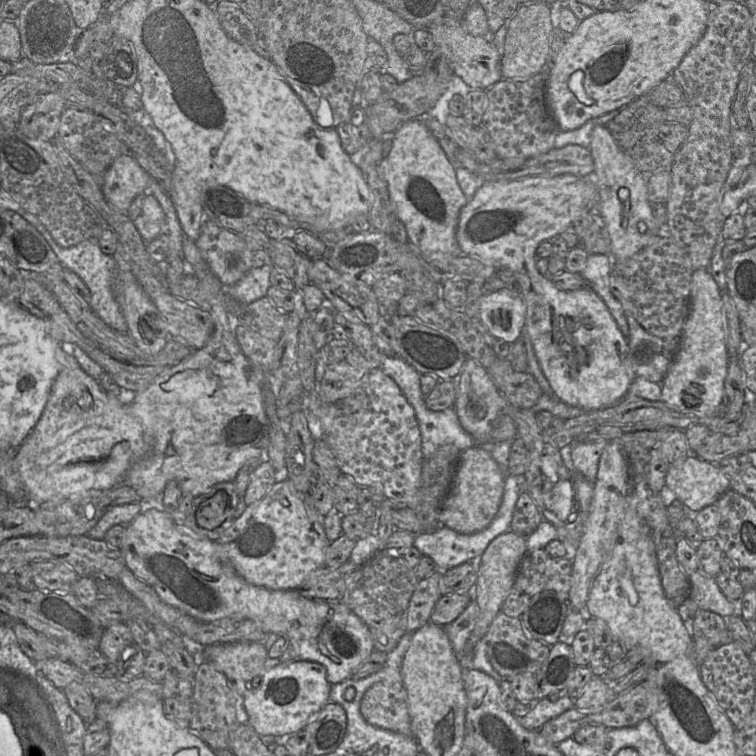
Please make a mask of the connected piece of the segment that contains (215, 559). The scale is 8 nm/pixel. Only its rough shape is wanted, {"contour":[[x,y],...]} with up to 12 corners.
{"contour":[[155,507],[126,525],[126,566],[203,623],[254,620],[331,685],[375,651],[340,600],[246,582]]}

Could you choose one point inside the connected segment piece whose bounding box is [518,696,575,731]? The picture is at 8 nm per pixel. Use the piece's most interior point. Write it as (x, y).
(543, 710)

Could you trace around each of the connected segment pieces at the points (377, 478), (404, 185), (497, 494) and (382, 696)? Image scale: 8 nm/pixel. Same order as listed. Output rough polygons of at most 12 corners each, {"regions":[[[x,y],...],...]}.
{"regions":[[[381,368],[323,439],[359,487],[415,510],[415,412]],[[421,119],[379,164],[408,242],[460,254],[469,200]],[[487,447],[461,452],[439,524],[485,529],[506,476]],[[383,679],[362,697],[375,727],[413,737],[407,691]]]}

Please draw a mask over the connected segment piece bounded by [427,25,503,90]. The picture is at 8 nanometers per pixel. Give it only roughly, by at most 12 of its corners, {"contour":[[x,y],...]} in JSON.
{"contour":[[461,26],[427,28],[455,74],[487,90],[501,55]]}

